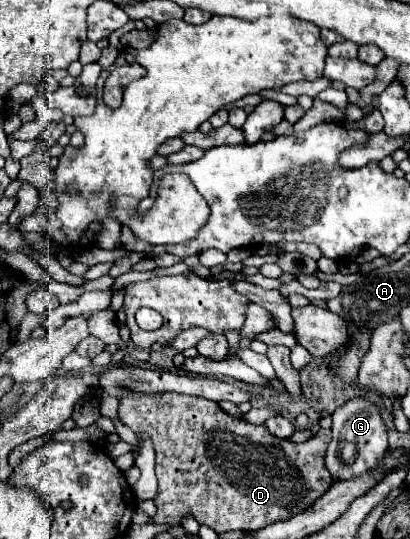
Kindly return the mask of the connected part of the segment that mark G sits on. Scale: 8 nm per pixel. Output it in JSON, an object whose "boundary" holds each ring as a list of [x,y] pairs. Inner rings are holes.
{"boundary":[[[349,400],[333,412],[333,438],[325,452],[325,466],[335,480],[351,480],[365,472],[377,470],[379,462],[387,456],[387,428],[381,420],[377,404],[371,400]]]}

